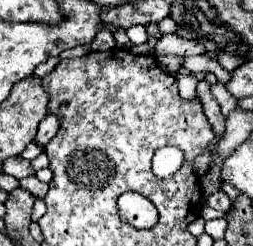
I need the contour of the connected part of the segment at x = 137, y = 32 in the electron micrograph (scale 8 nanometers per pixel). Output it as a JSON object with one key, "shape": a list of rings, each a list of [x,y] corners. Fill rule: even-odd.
{"shape":[[[133,26],[133,28],[127,32],[127,36],[129,36],[129,40],[131,40],[133,44],[145,44],[149,38],[147,30],[145,30],[143,26]]]}

